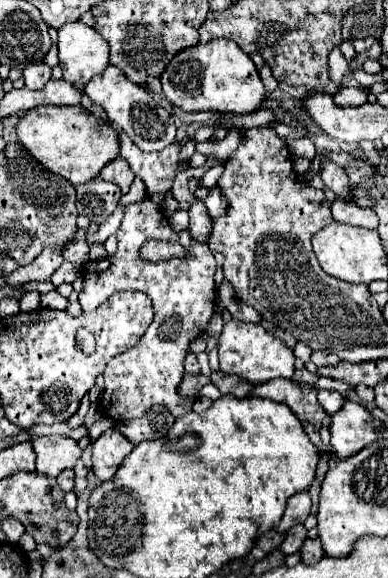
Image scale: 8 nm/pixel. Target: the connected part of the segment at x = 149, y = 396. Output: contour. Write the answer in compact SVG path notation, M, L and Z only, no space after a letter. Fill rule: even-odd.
M143 199L139 203L131 203L131 205L125 207L125 215L123 215L121 227L117 231L117 239L119 239L119 249L117 249L117 253L113 257L105 257L101 261L93 261L93 263L85 265L85 287L79 293L81 309L83 309L83 313L91 313L101 303L105 303L111 297L111 293L123 291L123 289L137 289L137 291L143 291L143 293L147 293L151 297L153 307L155 307L155 319L149 325L147 333L139 339L139 343L133 349L129 349L127 353L121 353L119 357L113 357L107 363L105 373L103 373L105 375L105 391L103 391L103 399L101 399L103 409L115 421L133 421L153 405L167 405L169 411L179 417L183 413L189 413L191 407L193 407L193 399L183 399L177 393L177 385L181 383L183 373L185 373L183 371L183 361L185 361L189 343L207 329L207 323L209 323L209 319L211 319L211 315L215 311L213 275L215 275L217 263L215 263L215 259L213 259L213 255L211 255L207 245L195 245L193 243L189 231L181 231L181 233L173 231L169 227L167 217L159 209L159 205L153 203L151 199ZM147 239L177 241L183 247L187 247L193 257L189 257L189 259L171 259L171 261L165 261L165 263L145 263L139 257L139 249Z

